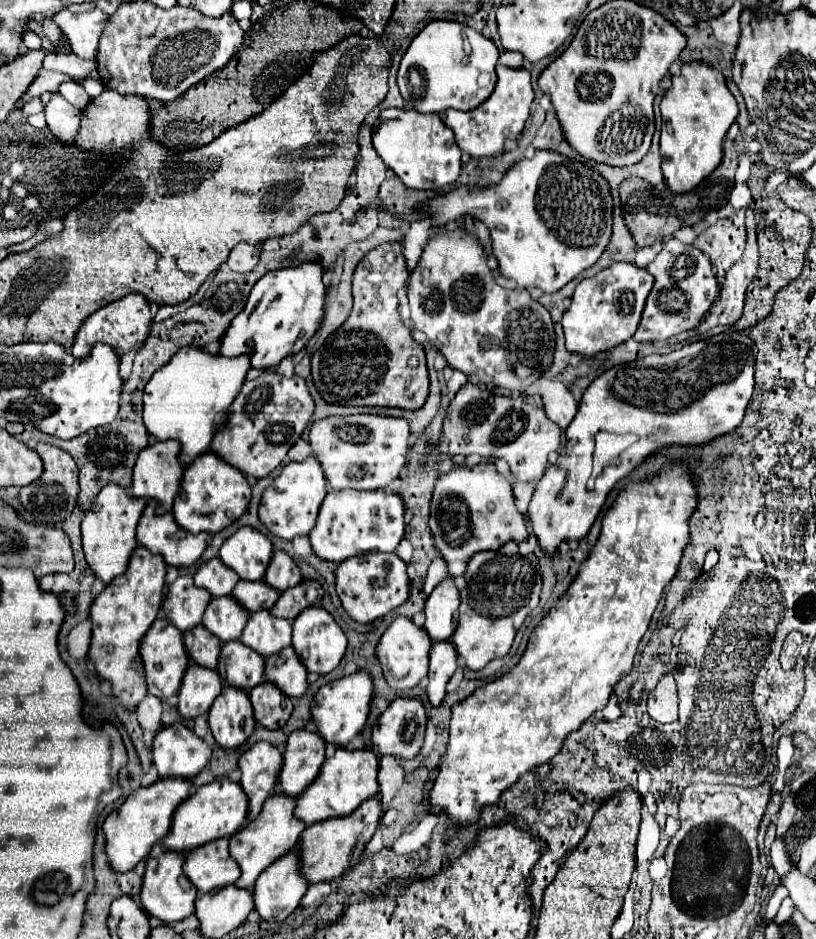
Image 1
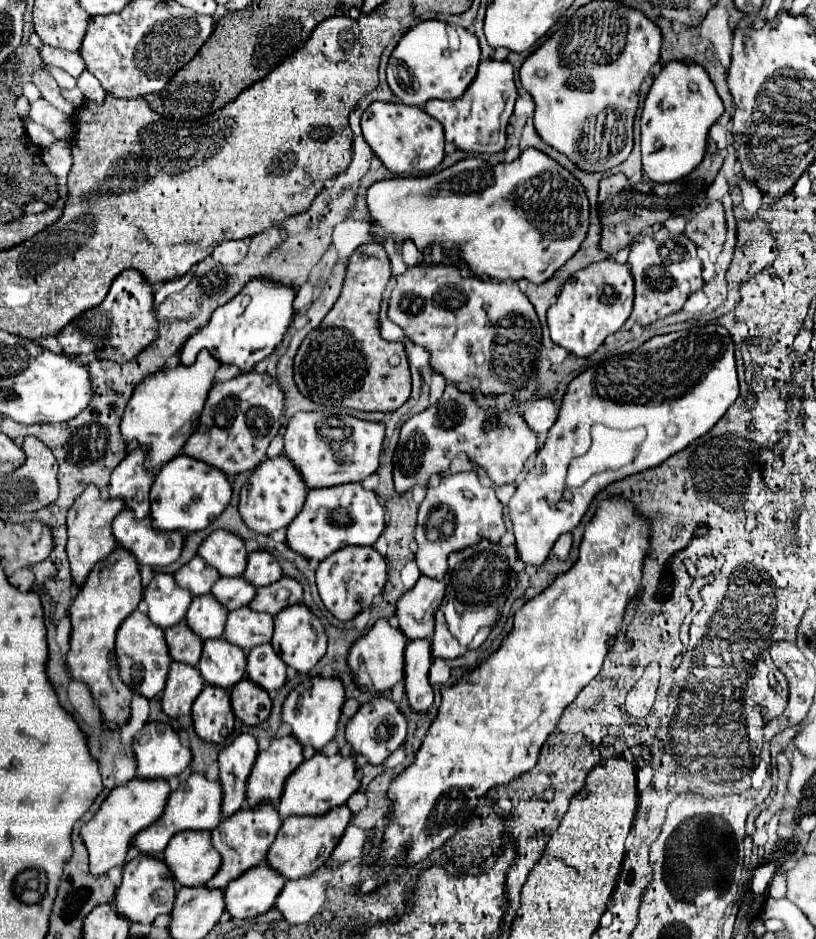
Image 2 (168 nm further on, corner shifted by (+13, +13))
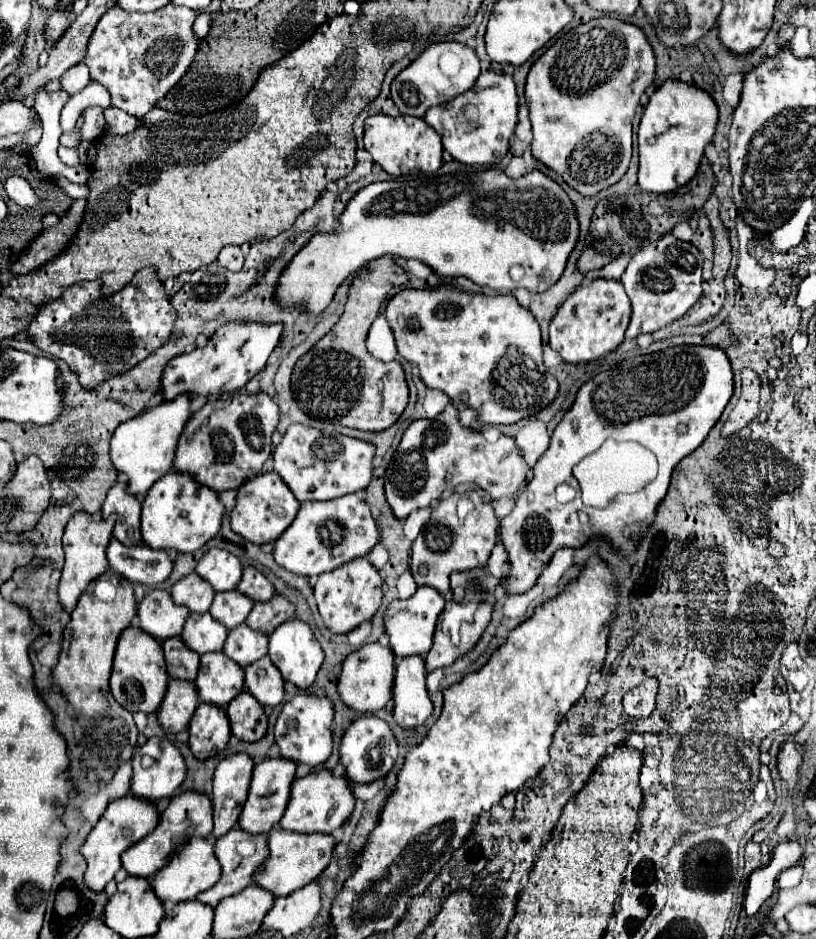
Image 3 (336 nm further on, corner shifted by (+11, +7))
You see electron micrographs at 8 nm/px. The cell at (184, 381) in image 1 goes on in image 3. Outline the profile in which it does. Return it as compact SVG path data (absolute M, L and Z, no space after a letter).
M190 394L176 396L174 402L164 400L160 406L144 410L144 414L138 414L136 418L130 418L128 422L122 422L110 444L110 458L118 472L124 472L128 476L128 492L134 496L144 498L150 486L160 480L166 472L172 468L172 458L176 454L176 442L180 440L180 434L184 430L184 424L188 424L188 418L192 416L190 410Z

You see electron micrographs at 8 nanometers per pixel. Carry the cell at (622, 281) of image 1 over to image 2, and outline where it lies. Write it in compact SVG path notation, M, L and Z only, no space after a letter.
M608 258L578 270L570 280L566 280L556 304L548 312L552 342L580 358L594 354L598 346L606 340L606 336L622 328L624 320L632 312L632 298L634 280L630 276L628 264L618 264Z

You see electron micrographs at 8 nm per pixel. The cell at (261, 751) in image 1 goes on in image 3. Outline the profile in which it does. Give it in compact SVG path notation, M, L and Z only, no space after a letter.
M244 754L226 756L214 772L214 832L212 836L218 838L232 830L240 818L242 806L246 802L250 776L252 776L254 760Z

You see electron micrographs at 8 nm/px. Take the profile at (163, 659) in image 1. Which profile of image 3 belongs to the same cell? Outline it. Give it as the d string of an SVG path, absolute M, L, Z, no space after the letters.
M128 626L118 640L110 690L118 704L122 704L130 712L146 712L152 714L158 710L168 686L168 670L164 666L164 650L156 638L144 634L144 630Z

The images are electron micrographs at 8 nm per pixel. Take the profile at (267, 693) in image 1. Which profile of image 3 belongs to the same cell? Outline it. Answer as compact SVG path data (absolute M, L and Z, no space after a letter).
M240 692L226 708L232 734L238 736L244 742L256 742L266 734L268 716L264 712L264 706L252 698L248 692Z

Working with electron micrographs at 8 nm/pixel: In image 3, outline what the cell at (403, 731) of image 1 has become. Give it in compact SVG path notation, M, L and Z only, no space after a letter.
M360 716L350 724L342 738L340 746L340 762L346 766L348 780L354 784L364 784L364 782L374 782L390 772L398 758L398 744L396 736L390 730L390 726L378 718L378 716Z

